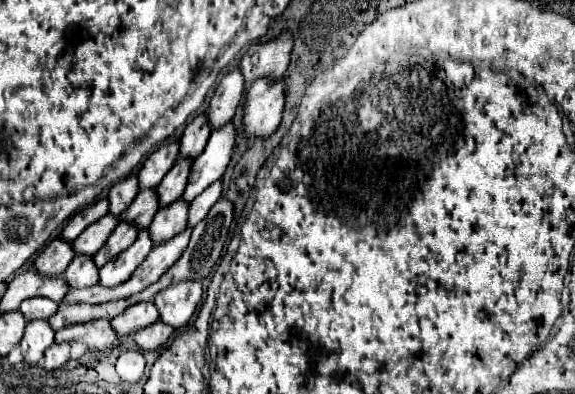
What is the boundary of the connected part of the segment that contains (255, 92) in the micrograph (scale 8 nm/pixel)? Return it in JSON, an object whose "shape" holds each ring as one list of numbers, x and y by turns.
{"shape":[[257,79,247,91,245,103,245,131,249,137,269,137,281,123,285,105,285,81]]}

